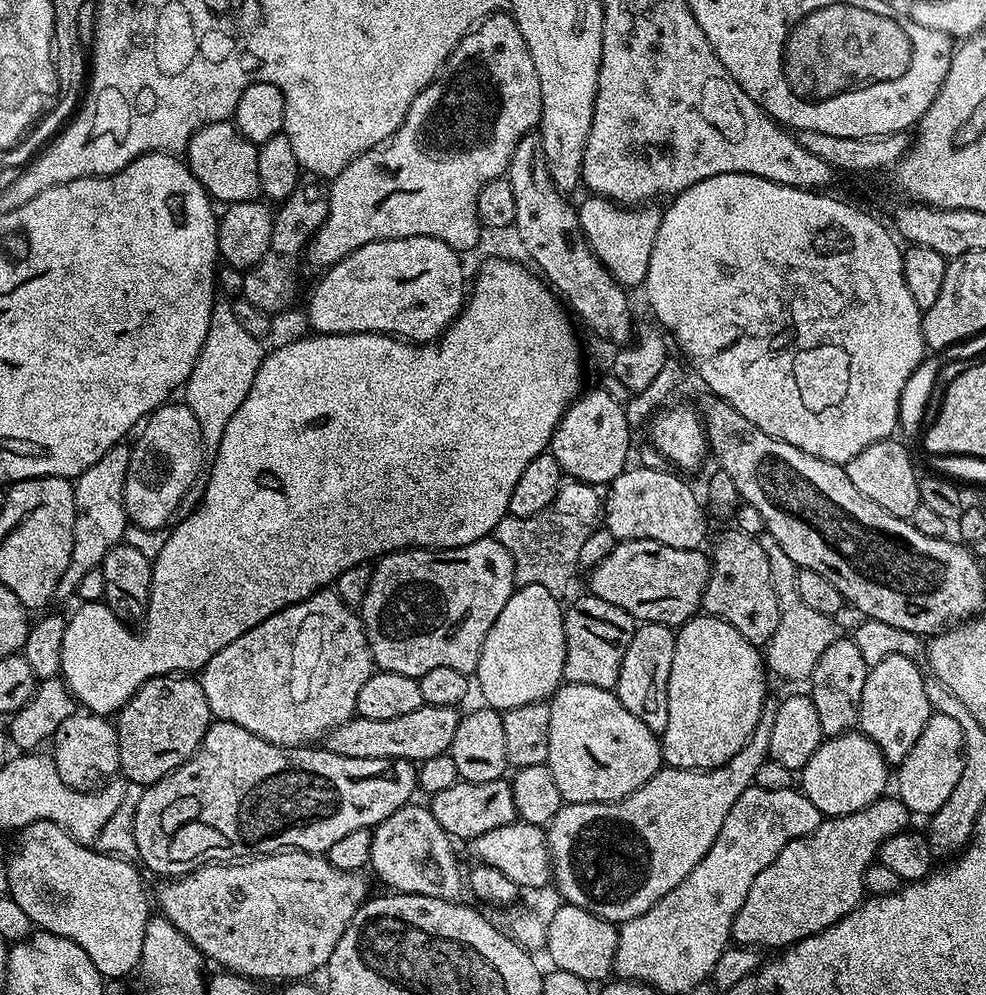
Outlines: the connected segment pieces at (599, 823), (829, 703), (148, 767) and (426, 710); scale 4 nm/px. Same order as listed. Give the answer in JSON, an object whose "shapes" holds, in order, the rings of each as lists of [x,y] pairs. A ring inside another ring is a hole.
{"shapes":[[[[765,699],[754,734],[750,734],[746,746],[722,766],[711,770],[664,766],[641,788],[634,790],[634,794],[621,800],[593,804],[565,803],[546,826],[548,853],[552,859],[551,883],[554,888],[556,884],[560,891],[559,899],[582,906],[582,910],[590,910],[590,914],[619,926],[625,920],[638,918],[638,914],[650,910],[658,898],[670,894],[670,890],[674,890],[674,886],[678,886],[678,882],[682,882],[682,878],[686,878],[686,874],[702,862],[710,846],[714,846],[718,830],[722,830],[726,814],[730,814],[730,806],[742,798],[745,790],[753,787],[758,766],[770,759],[770,733],[774,731],[774,718],[779,705],[779,699]]],[[[838,638],[833,644],[826,646],[826,650],[822,650],[822,658],[818,658],[810,677],[810,695],[814,710],[818,710],[818,722],[822,722],[825,737],[841,736],[842,733],[853,731],[857,727],[862,686],[866,686],[869,667],[866,658],[862,658],[862,650],[855,639]]],[[[188,674],[150,678],[120,707],[114,720],[123,779],[145,786],[158,782],[196,753],[213,719],[199,679]]],[[[426,703],[410,714],[402,714],[402,718],[362,718],[355,715],[351,720],[342,722],[342,726],[331,728],[323,737],[322,744],[329,752],[342,754],[342,758],[402,758],[419,762],[447,752],[454,738],[454,730],[460,725],[460,718],[461,713],[456,708]]]]}

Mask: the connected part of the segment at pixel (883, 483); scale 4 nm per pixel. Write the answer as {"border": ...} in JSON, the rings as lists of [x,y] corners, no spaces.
{"border":[[[896,438],[879,440],[866,446],[862,454],[854,454],[854,458],[850,458],[846,467],[850,482],[854,482],[855,488],[862,490],[862,494],[870,498],[870,502],[878,502],[882,510],[903,520],[908,520],[914,514],[914,510],[918,510],[921,504],[919,496],[921,477],[916,474],[907,446],[899,444]]]}

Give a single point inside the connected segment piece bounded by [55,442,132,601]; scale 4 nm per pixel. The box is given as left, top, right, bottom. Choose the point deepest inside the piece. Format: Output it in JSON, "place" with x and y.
{"place":[100,519]}

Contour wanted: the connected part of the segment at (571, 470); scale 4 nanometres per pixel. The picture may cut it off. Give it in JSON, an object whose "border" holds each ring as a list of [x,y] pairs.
{"border":[[[602,390],[587,392],[577,396],[571,406],[564,411],[564,416],[558,422],[558,426],[552,431],[550,451],[565,477],[580,480],[583,484],[608,486],[629,463],[628,443],[631,442],[632,436],[628,433],[628,416],[624,413],[625,405],[614,402],[614,398],[610,398],[610,394],[606,394]]]}

